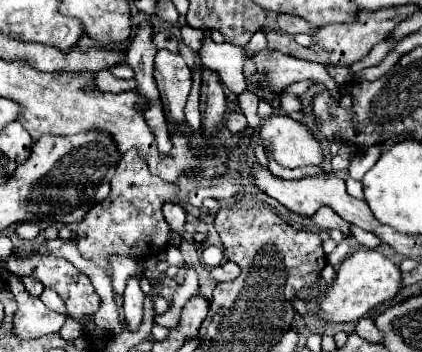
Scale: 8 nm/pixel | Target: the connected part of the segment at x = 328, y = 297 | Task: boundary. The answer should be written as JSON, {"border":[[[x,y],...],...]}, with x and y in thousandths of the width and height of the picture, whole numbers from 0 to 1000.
{"border":[[[886,707],[834,713],[796,770],[791,798],[754,849],[754,895],[777,918],[829,918],[863,901],[891,866],[929,849],[948,821],[948,764]]]}

